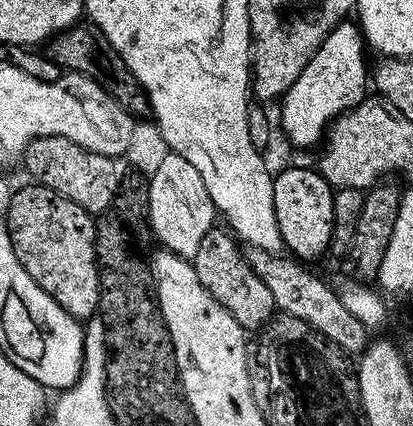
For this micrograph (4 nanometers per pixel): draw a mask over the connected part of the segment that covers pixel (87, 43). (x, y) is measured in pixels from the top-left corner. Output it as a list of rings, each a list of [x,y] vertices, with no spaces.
[[[76,25],[68,28],[67,31],[60,32],[59,35],[52,36],[46,44],[46,54],[59,68],[96,79],[105,89],[105,93],[109,93],[113,101],[121,104],[131,116],[150,116],[151,103],[147,100],[147,93],[137,81],[137,77],[133,77],[133,73],[125,65],[121,53],[117,53],[117,49],[113,49],[113,45],[109,45],[107,38],[100,35],[94,26],[83,26]]]

